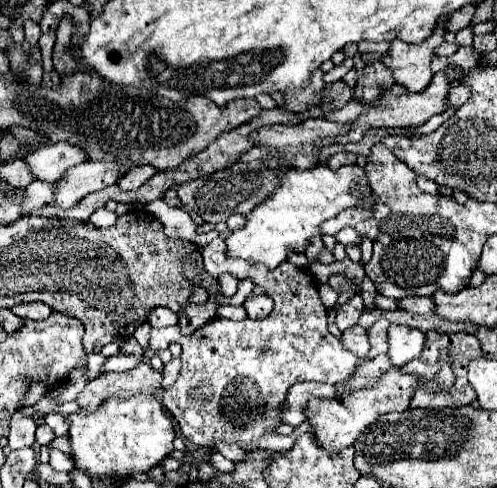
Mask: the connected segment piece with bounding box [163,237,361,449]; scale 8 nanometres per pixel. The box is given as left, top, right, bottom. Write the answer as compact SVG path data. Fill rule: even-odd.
M221 237L203 249L203 265L207 273L229 271L237 279L253 279L275 301L275 307L263 321L217 319L181 339L181 375L165 389L163 405L179 421L183 437L193 445L213 449L217 441L225 441L243 447L267 433L275 433L283 423L281 413L287 391L295 383L313 379L331 379L333 385L345 383L361 365L361 359L329 333L327 309L309 271L289 261L283 261L277 269L267 269L259 263L233 259L227 255ZM197 385L213 387L213 395L199 405L191 397L191 389Z

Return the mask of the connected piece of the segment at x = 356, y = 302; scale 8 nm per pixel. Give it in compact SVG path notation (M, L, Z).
M353 295L345 305L341 305L341 307L337 309L337 319L335 319L339 331L345 331L345 329L357 325L363 309L365 309L365 305L363 305L361 295Z

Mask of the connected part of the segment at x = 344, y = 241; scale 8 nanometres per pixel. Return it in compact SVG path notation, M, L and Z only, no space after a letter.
M347 227L347 229L341 229L337 235L335 235L335 239L341 243L341 245L345 245L345 247L359 247L361 245L361 235L355 231L355 229L351 229L351 227Z

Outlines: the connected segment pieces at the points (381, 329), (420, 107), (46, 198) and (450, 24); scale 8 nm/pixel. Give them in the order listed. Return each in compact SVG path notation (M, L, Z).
M379 319L367 329L369 331L369 341L371 341L371 351L369 351L371 359L389 351L389 345L387 345L387 329L389 329L389 325L391 325L389 321Z
M439 71L431 85L421 91L421 93L413 93L409 89L405 89L403 85L393 85L391 91L385 91L381 101L375 105L375 107L369 107L363 111L363 115L355 121L353 129L343 137L345 143L351 143L351 141L361 141L363 133L367 129L387 129L387 127L415 127L415 125L423 125L429 117L433 115L439 115L443 113L449 105L447 105L447 93L451 89L451 83L449 83L449 77L445 75L445 71Z
M33 181L33 185L27 187L27 197L23 201L23 213L29 215L33 209L39 209L47 203L51 203L55 199L55 183L47 183L47 181Z
M465 5L465 7L461 7L457 13L449 15L449 21L447 21L447 31L457 33L459 29L465 29L465 27L471 23L473 15L475 15L475 7L477 7L477 5Z

